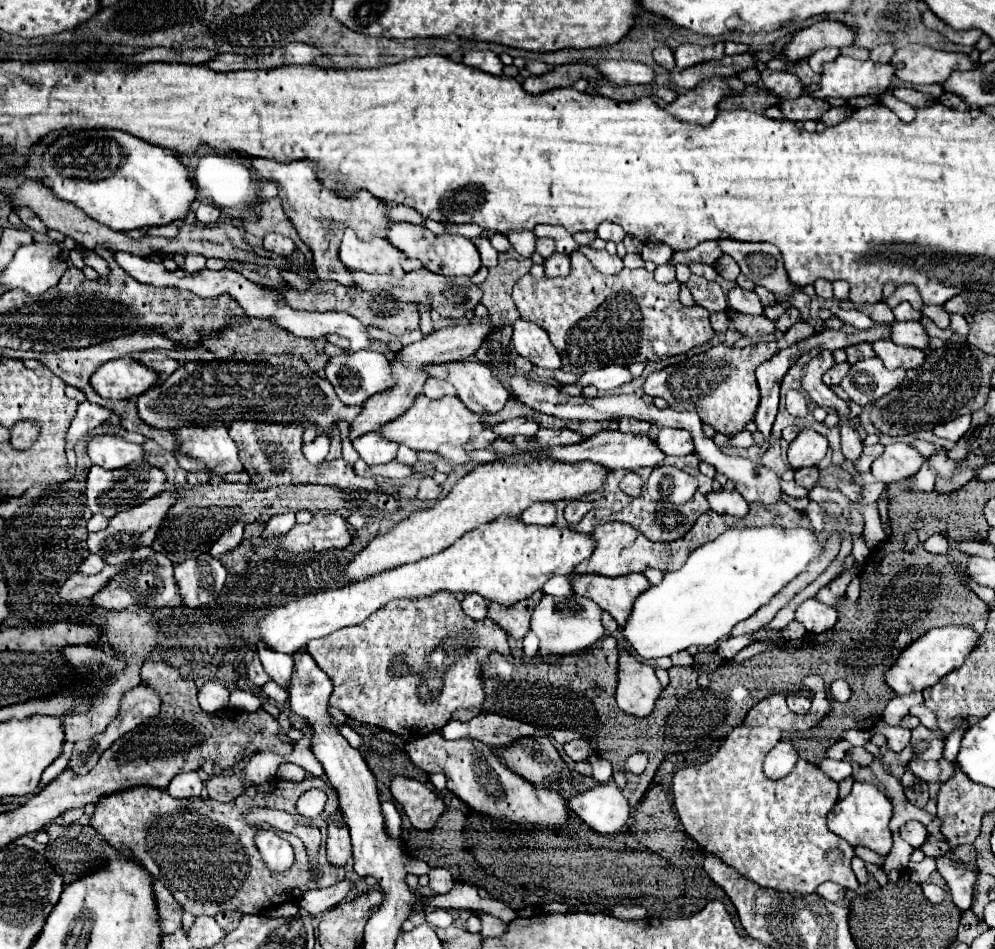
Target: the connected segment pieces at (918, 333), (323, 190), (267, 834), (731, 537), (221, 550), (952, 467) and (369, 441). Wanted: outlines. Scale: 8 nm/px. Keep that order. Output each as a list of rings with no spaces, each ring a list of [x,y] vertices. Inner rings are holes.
[[[892,322],[890,324],[890,340],[902,346],[912,348],[928,348],[928,334],[924,332],[920,322]]]
[[[246,158],[246,160],[252,164],[258,176],[278,186],[286,216],[290,216],[290,222],[298,230],[302,242],[308,248],[316,248],[314,252],[316,276],[322,280],[336,280],[338,284],[344,286],[356,286],[352,274],[346,268],[340,268],[338,252],[334,248],[338,248],[340,244],[342,226],[358,228],[356,232],[360,232],[360,238],[370,238],[370,236],[386,238],[386,228],[390,220],[386,218],[384,202],[374,198],[366,190],[360,190],[354,196],[336,194],[318,178],[318,164],[314,160],[296,160],[290,164],[282,164],[278,160],[268,160],[268,158]],[[332,224],[342,224],[342,226],[332,226]],[[320,254],[324,254],[324,262],[320,262]]]
[[[260,830],[256,836],[256,848],[264,858],[264,864],[268,866],[270,872],[286,872],[288,868],[292,868],[292,860],[294,860],[294,850],[290,846],[290,842],[282,840],[276,836],[274,830]]]
[[[782,526],[726,530],[714,542],[696,548],[680,570],[664,574],[664,580],[658,586],[650,586],[648,592],[642,592],[634,602],[632,614],[622,628],[622,634],[630,648],[634,648],[634,652],[646,660],[672,656],[674,652],[686,650],[688,646],[712,646],[728,636],[738,622],[750,618],[758,608],[766,606],[788,582],[802,574],[812,560],[820,558],[826,548],[824,538],[824,534],[820,536],[818,532],[804,526],[792,530]]]
[[[234,524],[228,532],[224,532],[224,534],[212,544],[210,554],[212,554],[214,558],[218,558],[218,556],[222,556],[222,554],[232,552],[232,550],[242,542],[242,530],[244,530],[242,524]]]
[[[946,450],[932,454],[932,458],[926,458],[926,462],[936,472],[936,478],[946,478],[946,480],[952,480],[952,476],[956,474],[956,468],[958,468],[958,462],[950,460]]]
[[[368,432],[356,440],[352,440],[356,452],[360,454],[360,458],[374,466],[374,464],[388,464],[390,460],[396,458],[396,450],[398,446],[394,442],[384,440],[380,434],[376,432]]]

